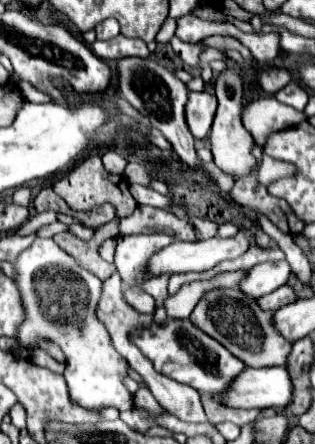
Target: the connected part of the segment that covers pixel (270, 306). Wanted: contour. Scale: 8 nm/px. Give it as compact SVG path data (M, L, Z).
M282 285L282 287L278 287L276 291L272 291L272 293L264 295L264 297L260 297L260 299L258 299L258 305L260 305L260 309L264 309L264 311L276 311L276 309L280 309L280 307L292 303L292 301L296 301L294 291L292 291L288 285Z

